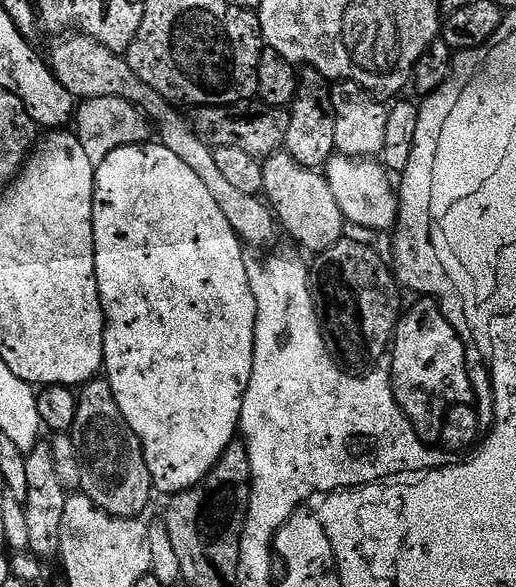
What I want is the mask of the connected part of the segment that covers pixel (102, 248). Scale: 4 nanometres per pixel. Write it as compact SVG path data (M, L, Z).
M136 143L134 145L120 145L119 148L114 149L109 155L105 155L102 161L98 162L95 167L95 194L93 195L93 243L95 244L95 278L99 287L99 297L103 303L103 314L105 320L105 328L103 330L103 369L105 370L105 380L112 389L112 395L115 397L117 407L121 407L121 415L125 419L125 423L137 435L137 439L143 448L145 455L145 463L149 467L149 475L151 476L151 484L156 490L159 489L166 495L174 495L177 493L184 493L186 489L192 489L194 485L198 485L208 473L214 469L215 465L223 458L223 453L227 446L232 441L236 440L237 430L239 427L239 416L241 415L242 400L235 399L235 401L226 401L223 398L223 364L227 361L227 353L231 353L239 344L242 343L243 337L239 334L239 329L233 322L227 318L227 308L234 303L238 297L246 298L249 293L247 283L247 271L249 268L248 262L243 262L243 249L245 250L244 242L241 240L235 228L229 223L229 219L225 219L225 211L221 211L221 207L217 207L217 199L215 198L216 190L210 189L209 186L203 182L203 177L199 174L200 170L194 165L190 165L184 158L173 155L173 151L166 149L162 143L154 143L155 145L142 145Z

